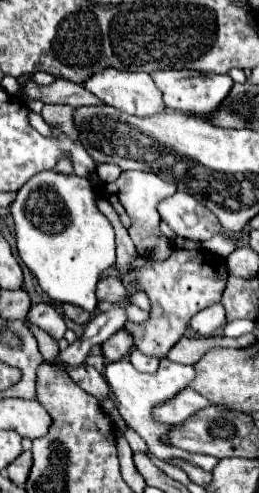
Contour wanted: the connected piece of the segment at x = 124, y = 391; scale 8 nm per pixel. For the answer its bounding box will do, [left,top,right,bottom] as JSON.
[106,359,218,471]

